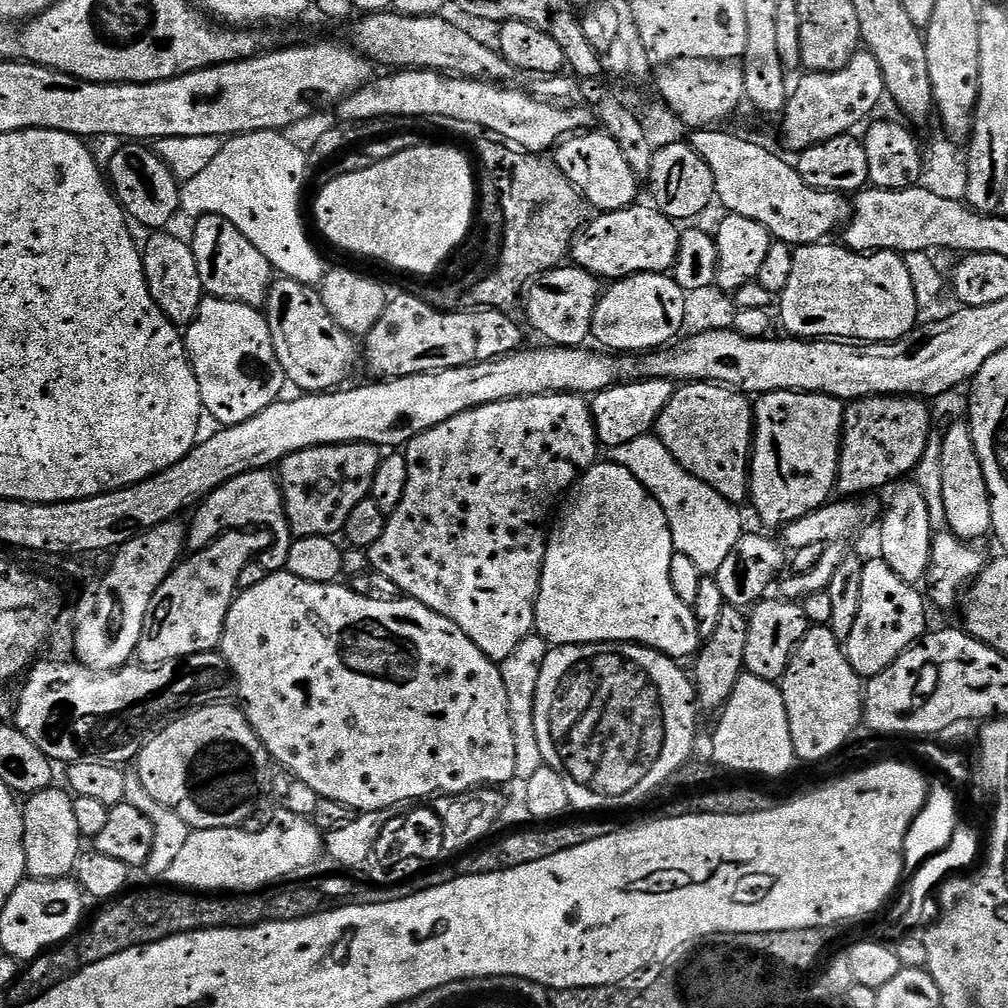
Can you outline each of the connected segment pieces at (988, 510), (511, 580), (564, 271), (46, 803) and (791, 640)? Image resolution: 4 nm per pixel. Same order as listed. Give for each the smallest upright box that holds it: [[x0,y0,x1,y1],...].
[[942,422,992,542],[367,392,598,662],[522,266,602,348],[22,786,82,880],[744,598,809,681]]

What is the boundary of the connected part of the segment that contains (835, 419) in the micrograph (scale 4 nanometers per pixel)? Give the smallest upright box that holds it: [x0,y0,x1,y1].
[750,392,845,530]

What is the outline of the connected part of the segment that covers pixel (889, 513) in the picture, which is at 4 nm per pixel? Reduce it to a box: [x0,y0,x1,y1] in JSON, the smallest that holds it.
[879,483,934,586]

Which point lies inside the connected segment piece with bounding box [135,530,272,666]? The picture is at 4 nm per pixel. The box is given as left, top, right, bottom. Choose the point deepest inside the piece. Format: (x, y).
(187, 614)

